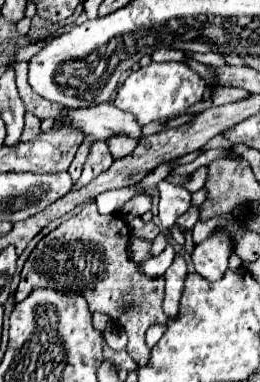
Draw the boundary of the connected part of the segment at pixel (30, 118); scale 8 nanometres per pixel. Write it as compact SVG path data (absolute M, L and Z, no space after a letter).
M27 112L25 114L25 128L23 128L23 134L21 134L21 142L33 140L39 132L41 132L41 120L33 112Z

